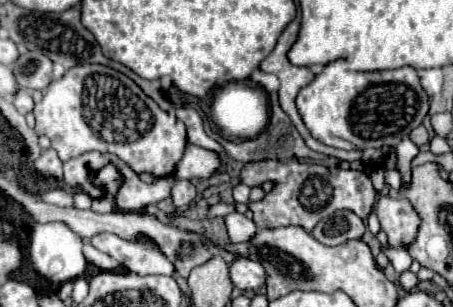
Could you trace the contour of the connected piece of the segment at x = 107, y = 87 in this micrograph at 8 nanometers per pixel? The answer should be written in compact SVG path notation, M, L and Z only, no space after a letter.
M101 64L73 66L65 76L61 76L59 80L53 80L43 90L43 100L35 104L33 114L37 120L37 126L35 126L37 134L43 134L51 140L51 148L57 150L63 162L93 150L111 152L119 156L123 162L127 162L127 166L131 166L131 170L135 170L137 174L147 172L155 178L163 178L175 172L175 166L179 158L183 158L183 150L187 146L185 124L181 120L161 110L131 78Z

